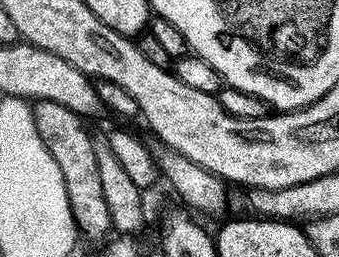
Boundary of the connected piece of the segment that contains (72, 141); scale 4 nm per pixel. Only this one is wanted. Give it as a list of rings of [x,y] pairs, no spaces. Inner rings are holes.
[[[44,99],[35,102],[32,110],[40,141],[44,141],[48,153],[52,153],[52,161],[60,165],[64,189],[70,198],[70,208],[79,232],[85,238],[87,235],[90,239],[105,240],[111,234],[112,224],[108,204],[104,201],[104,189],[100,185],[100,168],[96,166],[95,136],[90,135],[89,129],[82,124],[85,123],[83,116],[64,105]]]

